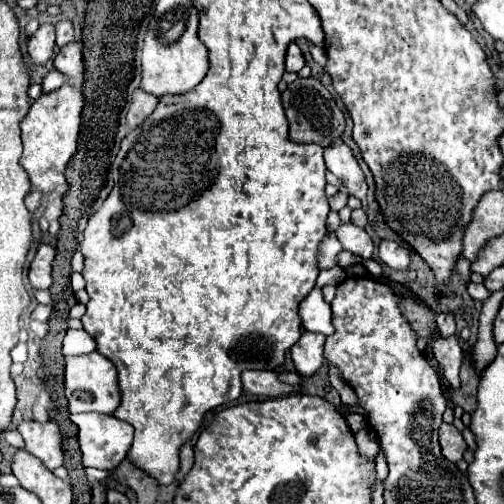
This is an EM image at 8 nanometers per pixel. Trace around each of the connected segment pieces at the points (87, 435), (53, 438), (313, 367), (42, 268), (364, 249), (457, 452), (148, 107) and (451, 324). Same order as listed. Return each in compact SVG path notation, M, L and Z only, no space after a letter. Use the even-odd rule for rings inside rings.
M79 413L71 415L71 421L79 427L79 449L83 453L83 465L113 471L129 453L133 443L133 425L127 421L121 421L113 415L103 413Z
M23 421L19 433L25 439L25 451L43 461L47 469L57 469L63 465L63 437L55 421Z
M303 331L301 339L291 347L291 357L293 357L295 369L301 377L311 377L321 369L321 365L325 361L323 343L325 343L323 335Z
M39 245L39 251L29 269L29 283L33 289L49 289L51 279L51 263L55 259L55 249L51 245Z
M345 223L341 225L337 231L335 231L339 243L343 245L345 251L351 251L353 255L361 257L361 259L371 259L373 257L373 241L371 237L367 235L365 229L353 225L353 223Z
M441 423L439 427L439 443L441 443L443 455L453 463L457 463L463 457L463 451L467 449L467 443L461 431L455 425L447 425L447 423Z
M135 89L131 105L129 105L129 113L127 113L129 127L133 129L133 127L141 125L155 111L157 103L159 103L159 97L153 97L153 95L145 93L143 89Z
M451 313L437 315L437 327L443 335L455 335L455 317Z

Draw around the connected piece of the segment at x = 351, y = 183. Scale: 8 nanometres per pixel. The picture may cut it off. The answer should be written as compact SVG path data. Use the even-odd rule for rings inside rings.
M335 141L333 145L329 145L329 149L325 149L325 165L343 183L349 195L355 195L365 201L367 183L363 171L357 159L353 157L353 151L343 141Z

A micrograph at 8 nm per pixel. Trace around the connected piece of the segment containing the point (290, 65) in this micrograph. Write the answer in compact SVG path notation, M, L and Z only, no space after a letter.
M295 43L289 45L289 49L287 49L287 57L285 57L285 63L287 63L287 71L291 71L291 73L299 73L301 67L305 65L303 53L301 53L301 49L299 49Z

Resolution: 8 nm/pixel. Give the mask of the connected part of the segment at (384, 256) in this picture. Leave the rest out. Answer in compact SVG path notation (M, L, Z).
M383 239L381 245L379 245L379 259L389 265L391 269L407 269L409 267L409 251L399 245L397 241L391 241L391 239Z

